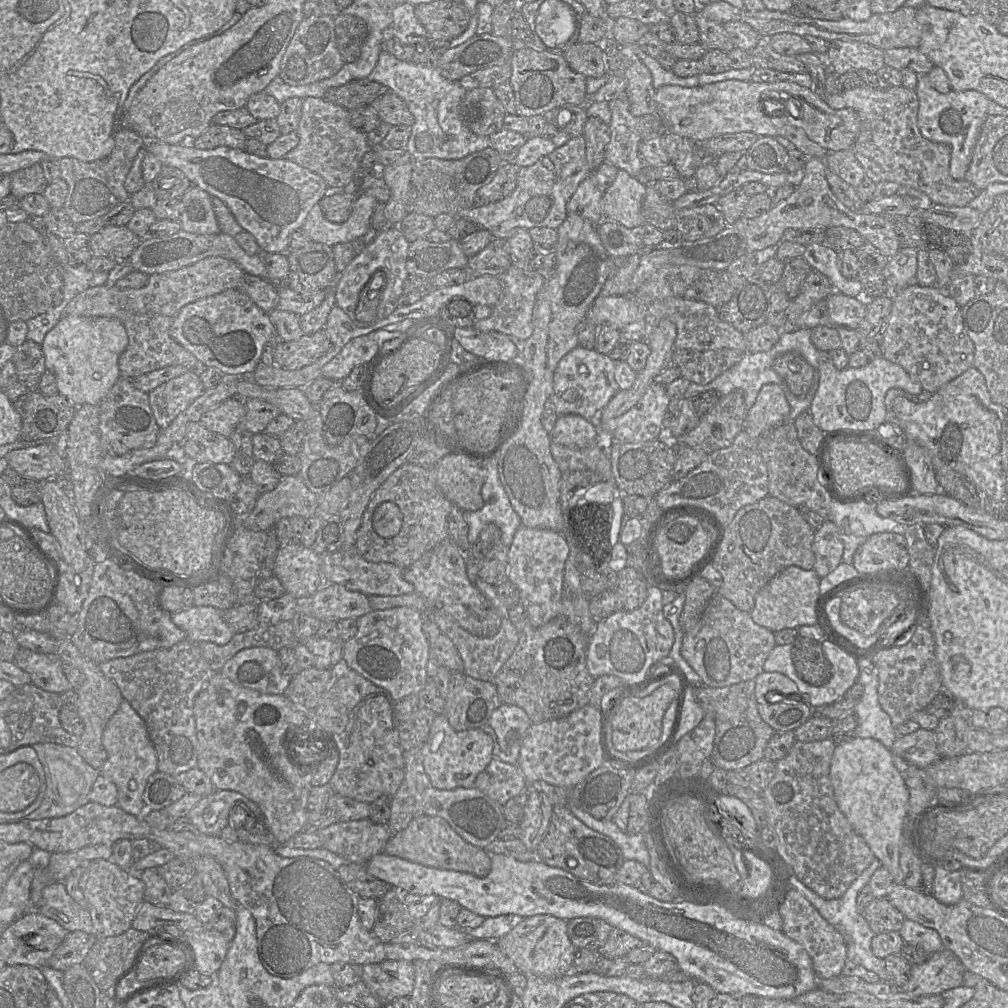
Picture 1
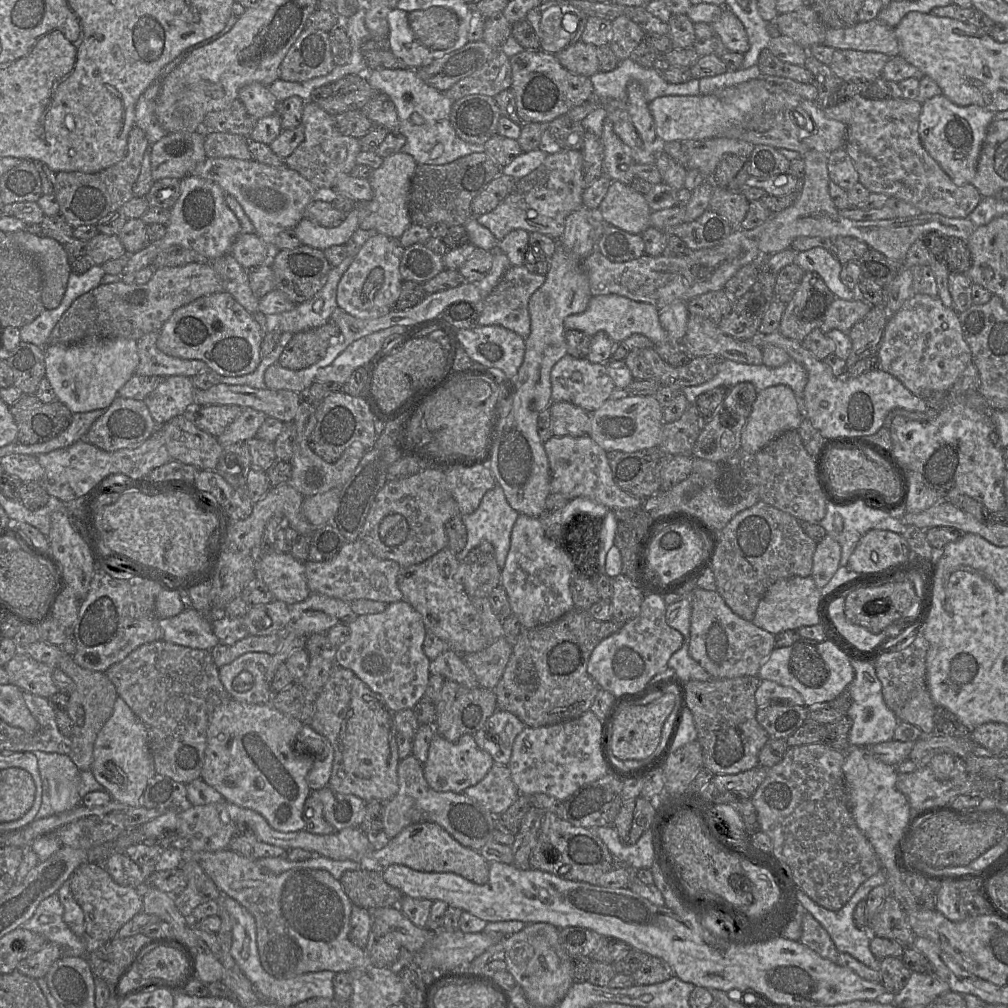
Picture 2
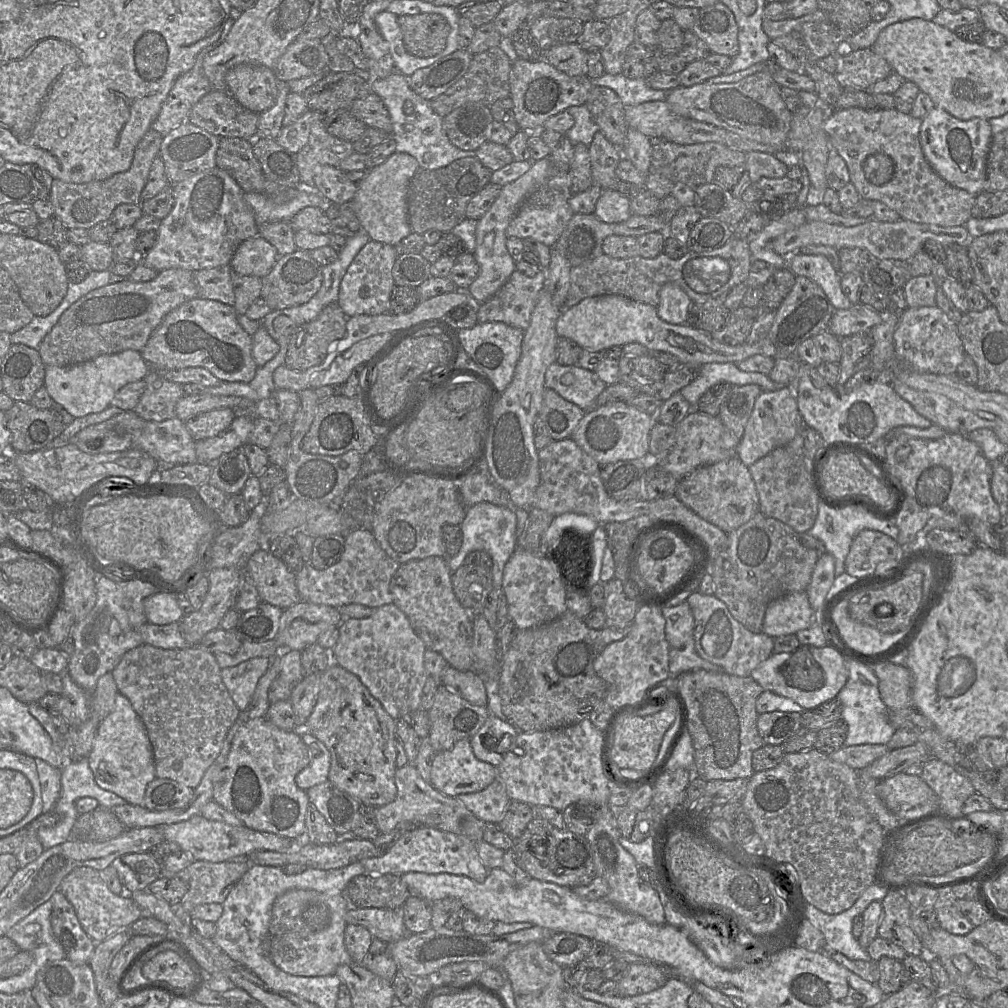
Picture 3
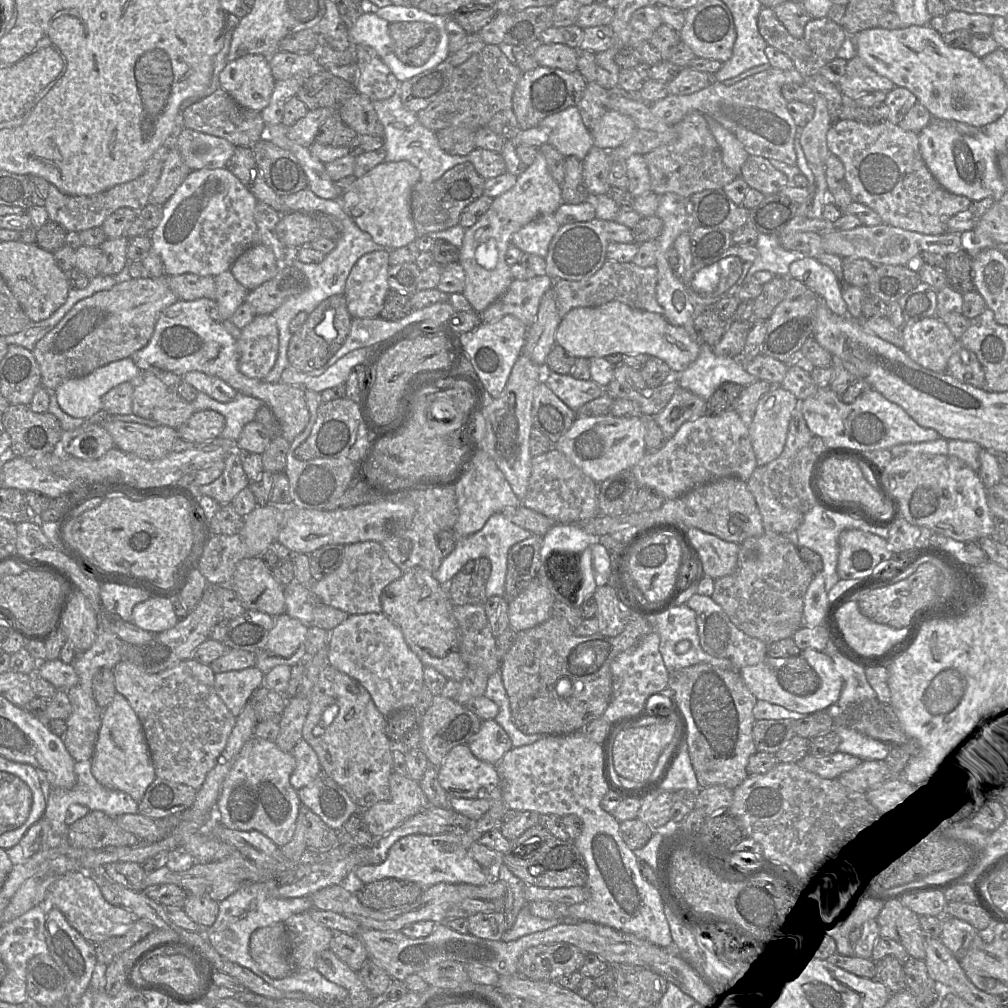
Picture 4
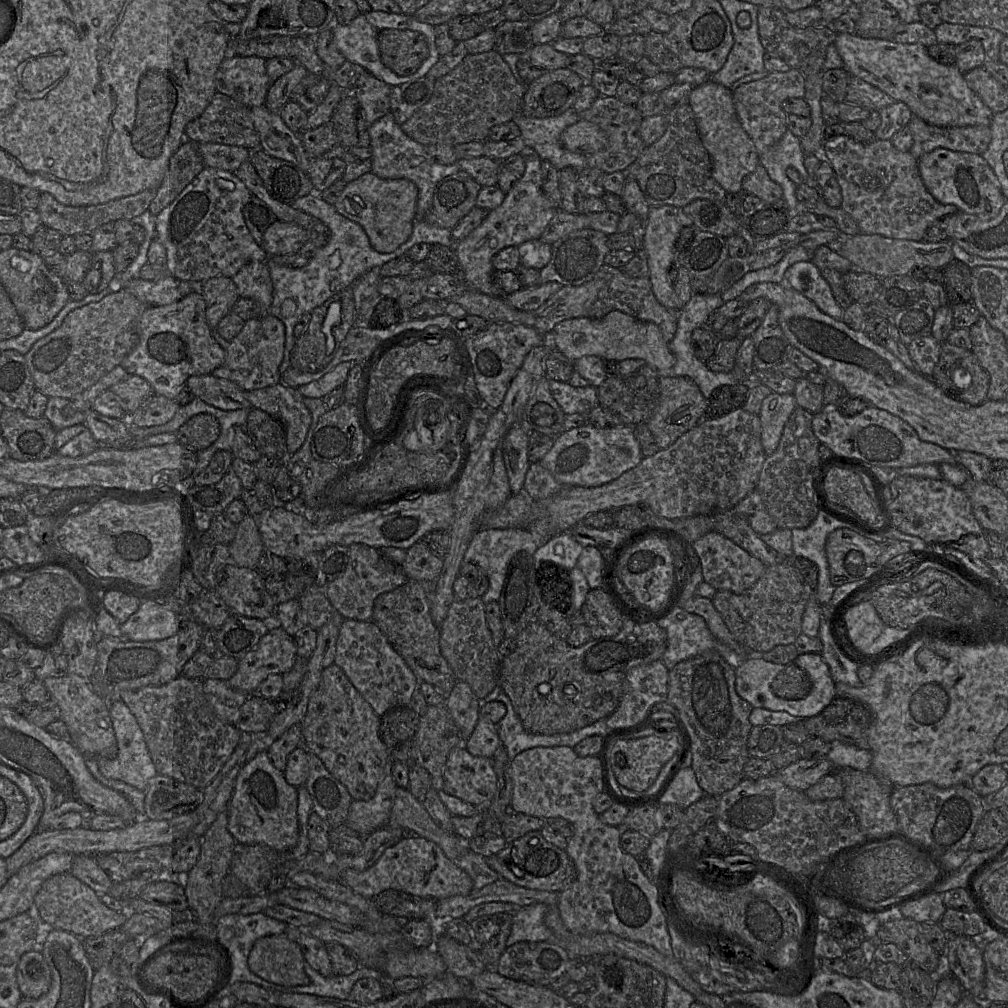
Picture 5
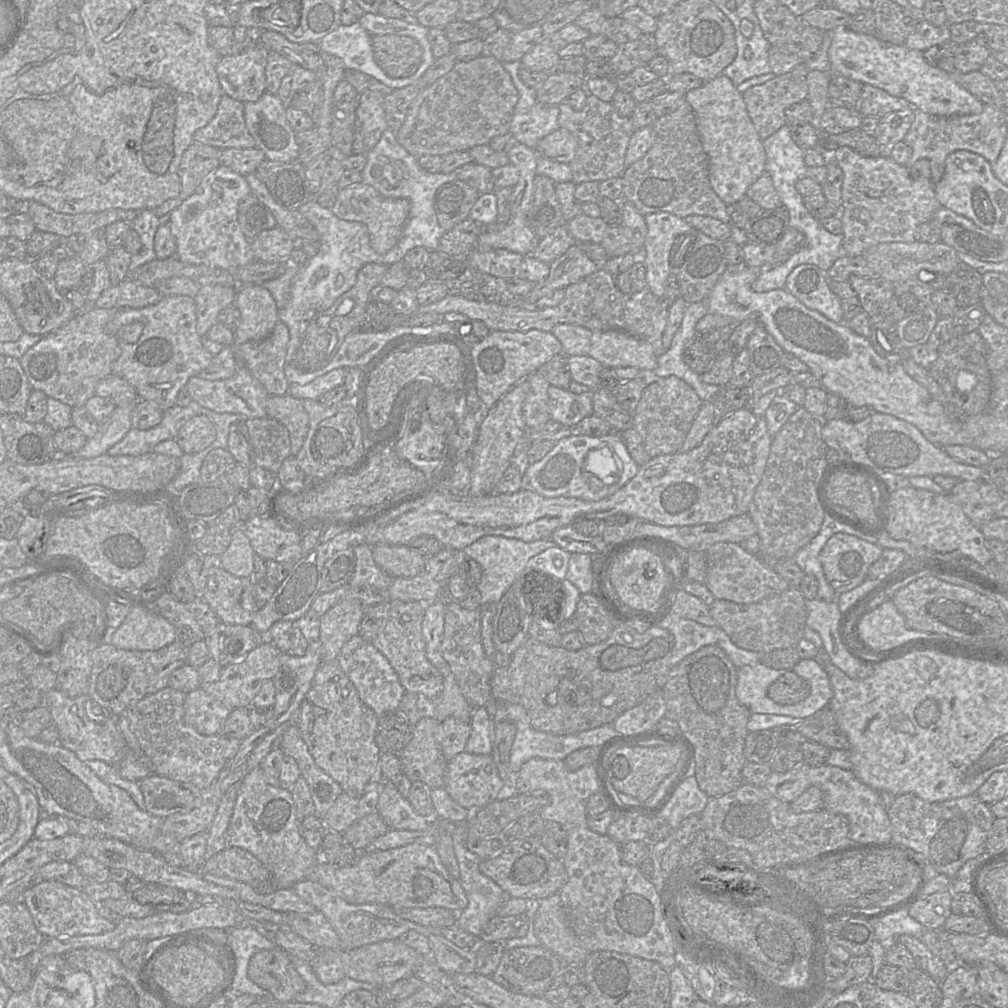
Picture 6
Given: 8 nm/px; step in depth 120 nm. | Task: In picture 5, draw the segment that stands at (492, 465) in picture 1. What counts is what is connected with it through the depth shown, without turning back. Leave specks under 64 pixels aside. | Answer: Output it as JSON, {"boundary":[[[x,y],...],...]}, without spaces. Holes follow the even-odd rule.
{"boundary":[[[480,528],[474,534],[462,560],[462,564],[473,563],[479,566],[489,578],[489,587],[481,597],[486,604],[498,601],[503,585],[506,580],[507,567],[512,557],[520,551],[525,551],[531,555],[546,544],[551,537],[540,535],[535,531],[526,528]]]}

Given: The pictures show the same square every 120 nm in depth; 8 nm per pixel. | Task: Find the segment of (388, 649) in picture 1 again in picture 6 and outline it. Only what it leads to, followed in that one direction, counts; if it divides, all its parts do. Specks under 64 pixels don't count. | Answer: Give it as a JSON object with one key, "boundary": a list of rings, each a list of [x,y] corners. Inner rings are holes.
{"boundary":[[[359,634],[347,641],[336,659],[350,681],[355,686],[360,699],[377,717],[396,711],[406,690],[386,657]]]}

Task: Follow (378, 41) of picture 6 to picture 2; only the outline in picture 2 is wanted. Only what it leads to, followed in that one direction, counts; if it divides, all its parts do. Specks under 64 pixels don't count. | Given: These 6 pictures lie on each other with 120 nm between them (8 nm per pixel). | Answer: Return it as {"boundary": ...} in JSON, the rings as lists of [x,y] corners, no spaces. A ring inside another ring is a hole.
{"boundary":[[[431,6],[409,12],[408,23],[417,41],[429,50],[446,49],[457,39],[459,18],[446,7]]]}

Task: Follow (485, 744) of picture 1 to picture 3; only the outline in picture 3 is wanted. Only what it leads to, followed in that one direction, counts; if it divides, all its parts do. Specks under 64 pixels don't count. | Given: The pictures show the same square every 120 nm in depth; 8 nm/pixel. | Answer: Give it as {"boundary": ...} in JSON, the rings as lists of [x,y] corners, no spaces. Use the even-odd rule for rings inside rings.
{"boundary":[[[470,739],[458,741],[453,748],[435,754],[430,784],[446,796],[479,792],[497,776],[497,767],[479,760]]]}

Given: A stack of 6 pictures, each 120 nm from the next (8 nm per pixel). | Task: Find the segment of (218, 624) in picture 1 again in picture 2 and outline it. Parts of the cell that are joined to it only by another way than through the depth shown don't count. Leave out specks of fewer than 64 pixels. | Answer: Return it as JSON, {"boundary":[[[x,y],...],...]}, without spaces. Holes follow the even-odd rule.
{"boundary":[[[187,609],[180,614],[159,619],[162,640],[192,649],[210,651],[219,645],[212,631],[211,619],[195,609]]]}

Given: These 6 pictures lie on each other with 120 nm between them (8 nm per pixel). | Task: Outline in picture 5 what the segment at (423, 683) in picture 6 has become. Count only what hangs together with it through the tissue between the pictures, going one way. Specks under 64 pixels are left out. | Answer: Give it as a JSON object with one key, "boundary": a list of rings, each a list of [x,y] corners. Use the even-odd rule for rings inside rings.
{"boundary":[[[408,580],[398,588],[379,595],[374,601],[371,621],[386,636],[419,682],[433,685],[444,695],[450,693],[458,680],[440,650],[440,627],[434,624],[430,615],[429,585]]]}

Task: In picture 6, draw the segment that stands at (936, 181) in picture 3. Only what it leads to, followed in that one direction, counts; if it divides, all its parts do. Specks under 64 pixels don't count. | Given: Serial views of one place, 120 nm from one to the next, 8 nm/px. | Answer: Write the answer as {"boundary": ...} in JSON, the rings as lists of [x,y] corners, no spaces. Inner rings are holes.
{"boundary":[[[840,147],[829,154],[843,172],[842,199],[839,217],[842,222],[843,254],[862,256],[871,246],[887,242],[913,242],[918,225],[932,219],[941,208],[930,179],[923,176],[912,178],[905,165],[896,163],[888,154],[877,157],[861,156],[849,147]]]}

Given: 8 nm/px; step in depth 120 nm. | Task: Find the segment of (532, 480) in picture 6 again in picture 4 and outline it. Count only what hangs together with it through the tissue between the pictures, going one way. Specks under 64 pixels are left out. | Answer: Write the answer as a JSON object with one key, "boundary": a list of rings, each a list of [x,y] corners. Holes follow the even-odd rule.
{"boundary":[[[610,413],[600,416],[577,417],[570,429],[554,447],[596,483],[632,469],[645,455],[643,416],[615,417]]]}

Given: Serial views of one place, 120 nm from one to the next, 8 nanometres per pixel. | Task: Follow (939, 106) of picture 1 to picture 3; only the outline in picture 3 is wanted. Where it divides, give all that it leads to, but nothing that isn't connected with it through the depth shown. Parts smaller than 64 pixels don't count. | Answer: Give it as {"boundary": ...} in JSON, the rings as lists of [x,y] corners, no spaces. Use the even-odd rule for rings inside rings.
{"boundary":[[[938,107],[922,119],[920,127],[921,148],[932,169],[949,184],[973,195],[984,190],[991,140],[992,130],[987,120],[959,120]]]}

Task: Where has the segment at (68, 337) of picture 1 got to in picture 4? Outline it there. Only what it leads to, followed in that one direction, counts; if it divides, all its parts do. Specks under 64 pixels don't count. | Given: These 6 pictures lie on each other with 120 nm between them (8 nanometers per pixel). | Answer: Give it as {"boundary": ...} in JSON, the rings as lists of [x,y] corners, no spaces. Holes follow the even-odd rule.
{"boundary":[[[127,357],[99,367],[86,376],[68,379],[61,383],[54,392],[63,412],[74,418],[88,418],[102,410],[103,395],[115,386],[131,381],[140,372],[141,369],[136,366],[132,358]]]}

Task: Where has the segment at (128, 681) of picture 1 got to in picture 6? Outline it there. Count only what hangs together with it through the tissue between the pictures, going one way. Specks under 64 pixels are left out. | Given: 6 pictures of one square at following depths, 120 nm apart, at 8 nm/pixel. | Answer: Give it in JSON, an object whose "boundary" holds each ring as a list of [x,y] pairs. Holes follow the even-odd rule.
{"boundary":[[[169,686],[132,704],[126,715],[130,729],[152,763],[152,772],[180,782],[190,782],[200,790],[210,791],[220,771],[237,754],[242,740],[220,734],[203,735],[184,721],[185,693]]]}

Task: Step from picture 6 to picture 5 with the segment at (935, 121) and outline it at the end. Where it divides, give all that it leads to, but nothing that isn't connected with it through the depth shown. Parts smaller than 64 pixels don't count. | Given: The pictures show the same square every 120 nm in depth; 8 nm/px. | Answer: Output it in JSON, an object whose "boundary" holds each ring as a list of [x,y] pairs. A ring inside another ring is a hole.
{"boundary":[[[913,114],[907,126],[913,135],[913,145],[909,151],[918,160],[939,147],[982,155],[992,139],[990,126],[940,127]]]}

